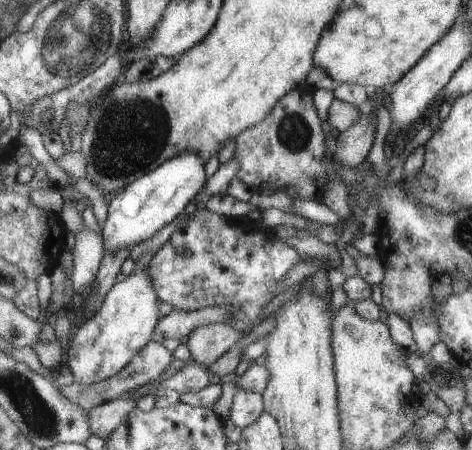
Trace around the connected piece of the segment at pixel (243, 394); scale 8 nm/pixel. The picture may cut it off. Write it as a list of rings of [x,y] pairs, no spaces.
[[[237,386],[232,397],[228,420],[237,428],[243,429],[249,426],[249,422],[255,422],[255,418],[259,418],[263,408],[261,394]]]

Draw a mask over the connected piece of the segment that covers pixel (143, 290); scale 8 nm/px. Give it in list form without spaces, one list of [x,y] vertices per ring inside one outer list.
[[[149,264],[143,266],[140,272],[131,272],[109,290],[103,307],[95,316],[76,327],[67,363],[74,383],[95,385],[116,376],[127,362],[135,359],[138,350],[150,342],[159,319],[159,298],[151,284],[153,281]]]

